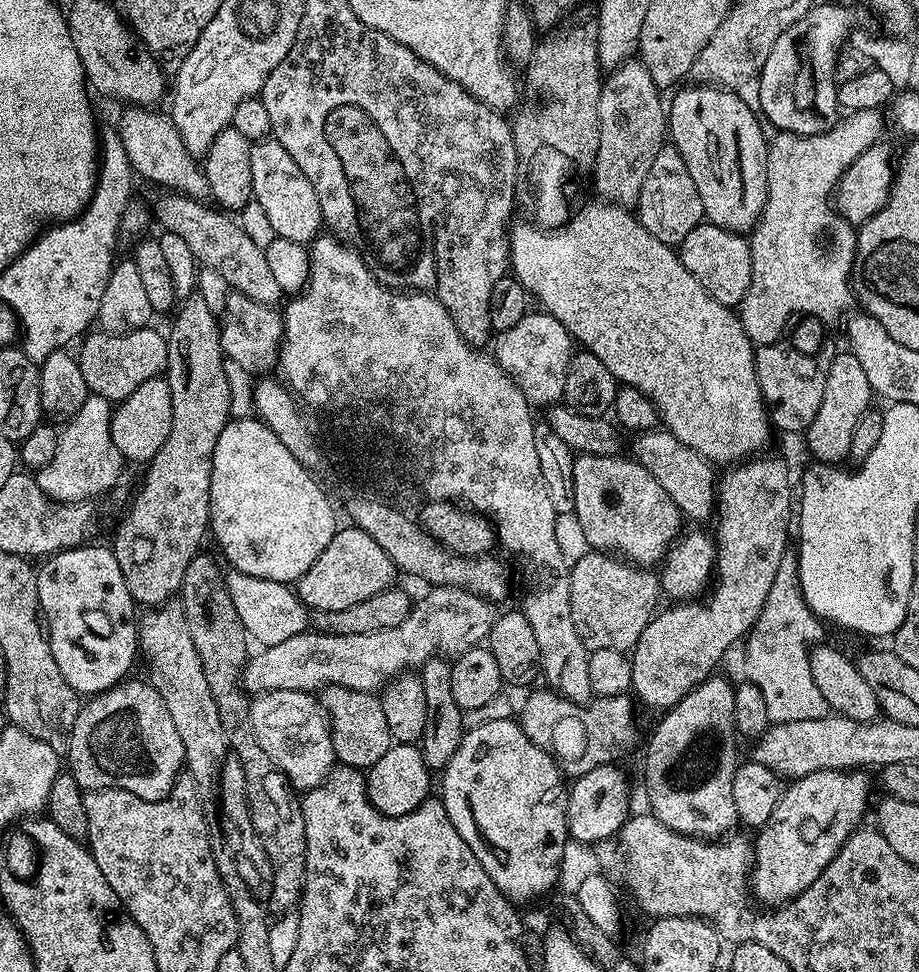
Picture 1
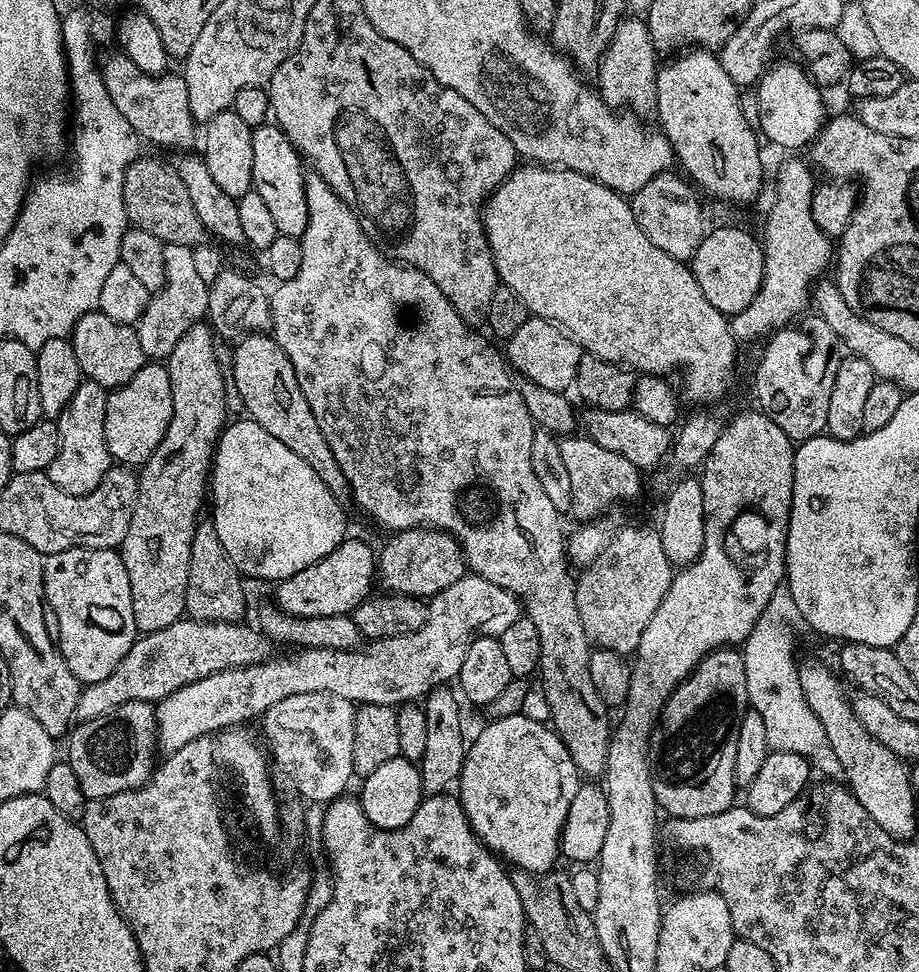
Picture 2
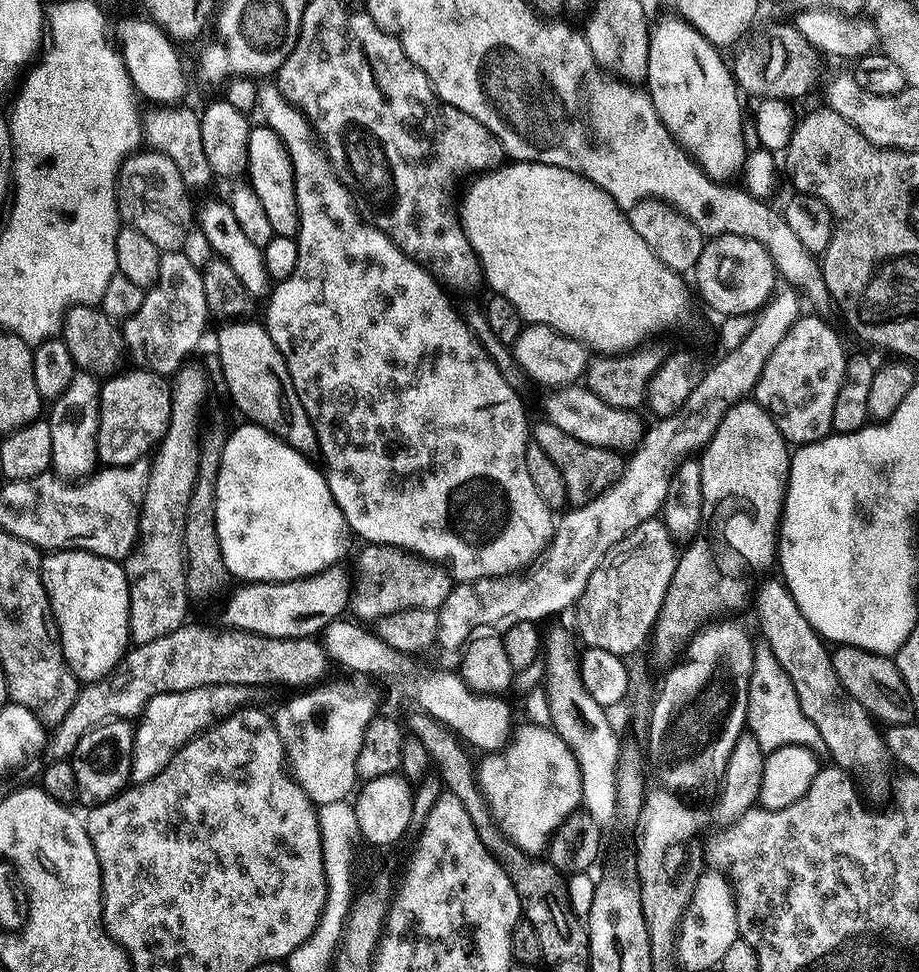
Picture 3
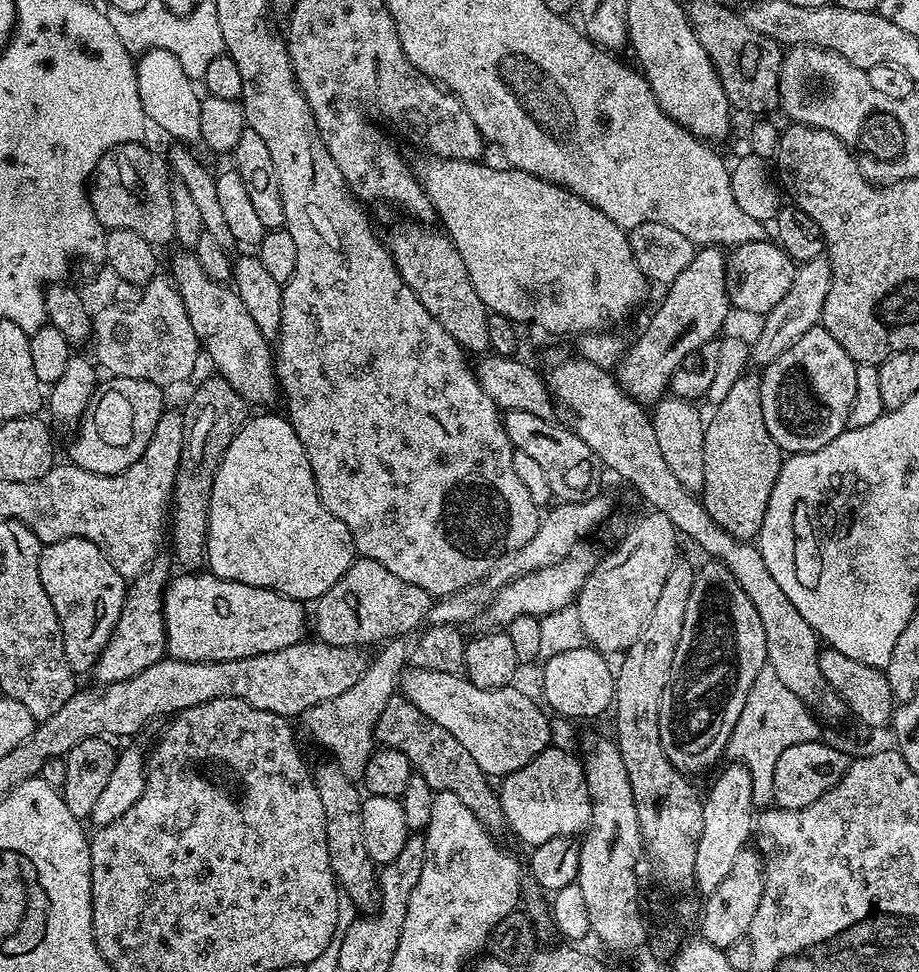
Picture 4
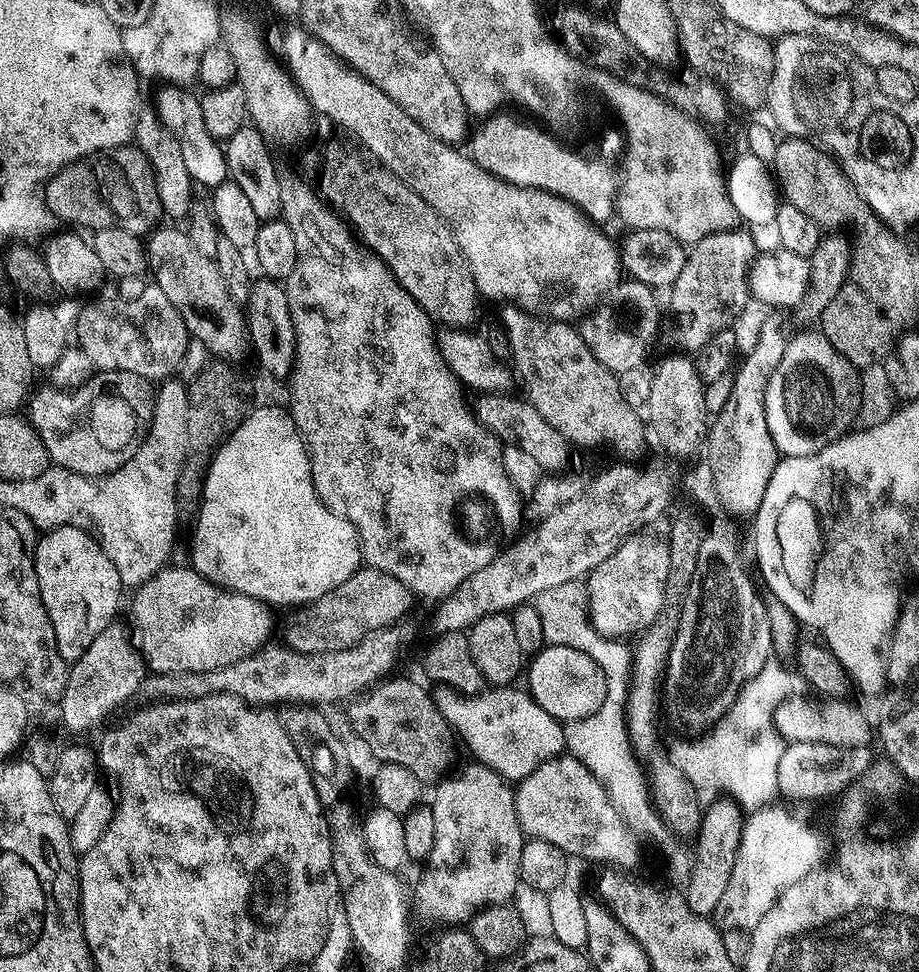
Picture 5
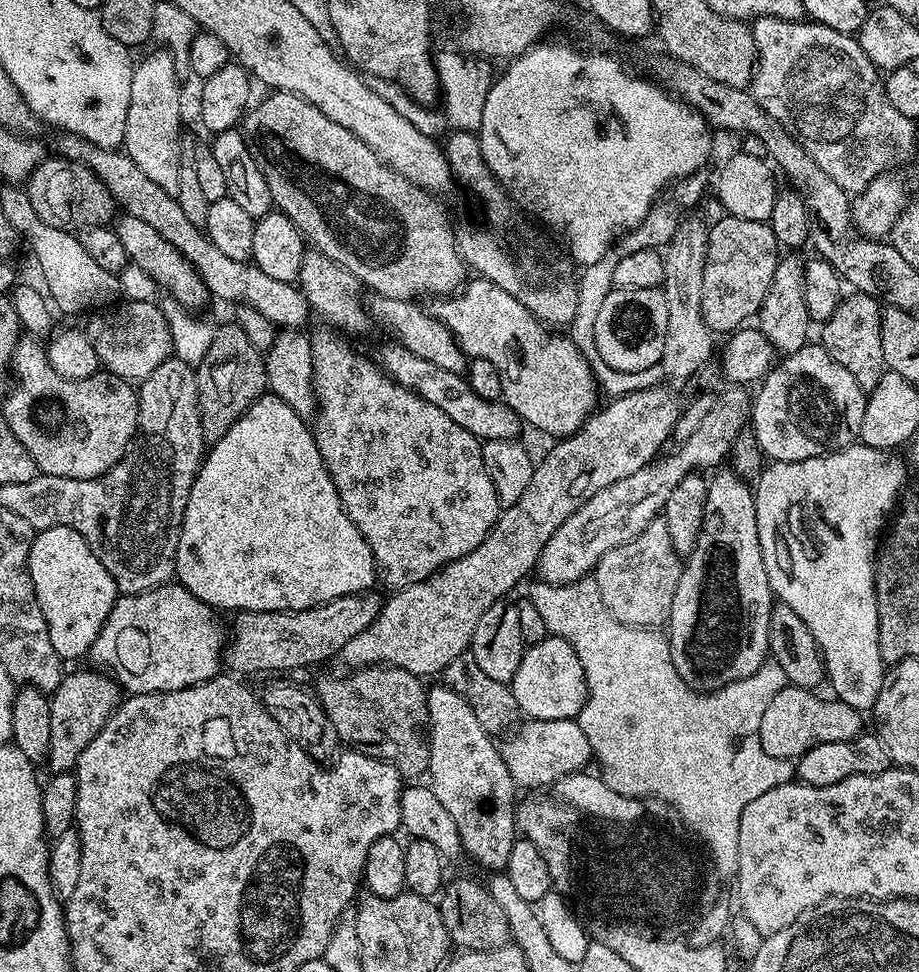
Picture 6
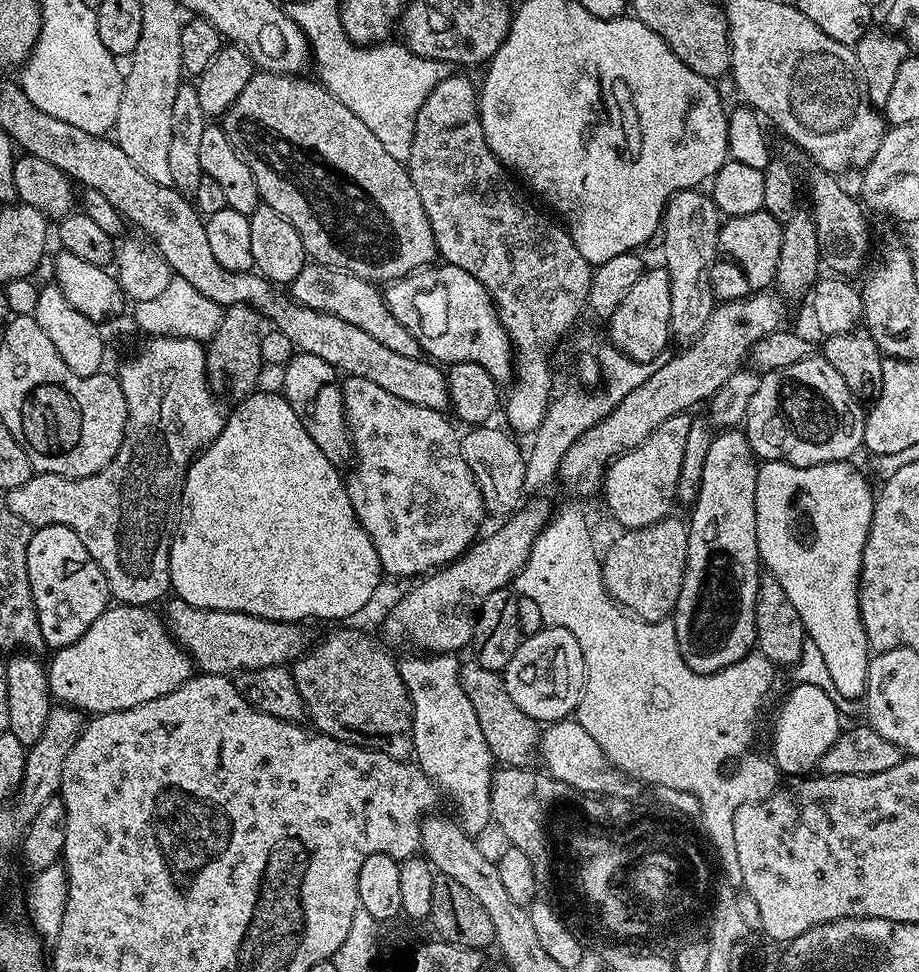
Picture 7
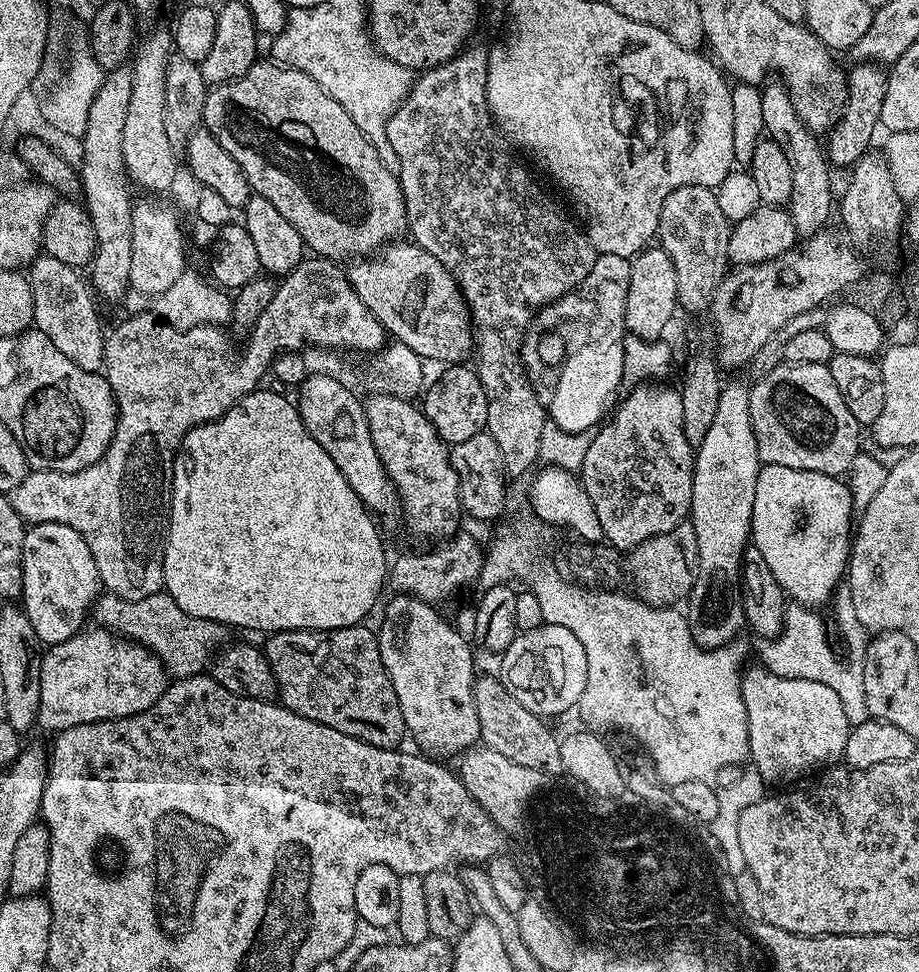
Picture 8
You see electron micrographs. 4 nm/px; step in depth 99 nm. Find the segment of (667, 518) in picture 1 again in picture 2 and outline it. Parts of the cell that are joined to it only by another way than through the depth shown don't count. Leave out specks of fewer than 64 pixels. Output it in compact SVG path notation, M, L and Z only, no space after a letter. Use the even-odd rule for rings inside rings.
M584 434L565 435L560 440L560 449L562 462L566 462L566 474L570 474L571 515L577 516L580 522L595 521L615 504L628 504L639 498L641 469L636 468L634 462L622 458L622 454L605 450Z

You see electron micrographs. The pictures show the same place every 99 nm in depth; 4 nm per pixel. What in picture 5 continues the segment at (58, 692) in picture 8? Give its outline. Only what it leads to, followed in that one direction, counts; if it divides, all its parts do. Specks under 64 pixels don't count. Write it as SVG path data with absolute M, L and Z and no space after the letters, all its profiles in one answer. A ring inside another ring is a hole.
M165 566L132 596L130 636L138 645L147 671L160 676L175 672L222 670L252 656L269 643L272 616L269 605L209 583L190 566Z

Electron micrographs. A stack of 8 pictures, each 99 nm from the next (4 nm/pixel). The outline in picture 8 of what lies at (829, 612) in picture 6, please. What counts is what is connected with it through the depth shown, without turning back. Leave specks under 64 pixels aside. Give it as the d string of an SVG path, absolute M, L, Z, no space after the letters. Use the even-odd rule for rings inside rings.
M764 464L761 467L758 486L754 490L750 540L758 550L762 550L762 558L766 558L766 566L770 566L774 578L778 578L778 582L784 587L785 597L791 598L797 605L827 605L845 579L853 535L851 490L841 477L810 470L794 470L790 466Z

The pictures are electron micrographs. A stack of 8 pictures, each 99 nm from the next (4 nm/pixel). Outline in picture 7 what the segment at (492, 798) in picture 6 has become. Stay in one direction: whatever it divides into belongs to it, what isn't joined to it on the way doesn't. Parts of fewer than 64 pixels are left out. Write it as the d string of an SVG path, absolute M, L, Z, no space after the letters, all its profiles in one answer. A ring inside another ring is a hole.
M416 654L420 656L408 656L405 660L399 661L400 673L402 674L402 682L406 682L408 693L412 699L412 750L414 753L415 763L420 765L420 768L432 780L437 789L441 793L444 792L452 799L452 804L456 807L455 815L458 817L458 823L465 832L469 834L477 834L483 830L487 824L493 823L492 819L492 774L494 771L494 757L490 746L486 746L486 738L482 738L482 726L478 726L478 714L474 714L474 706L470 706L470 698L466 698L466 690L462 690L460 685L460 665L461 661L452 654Z

